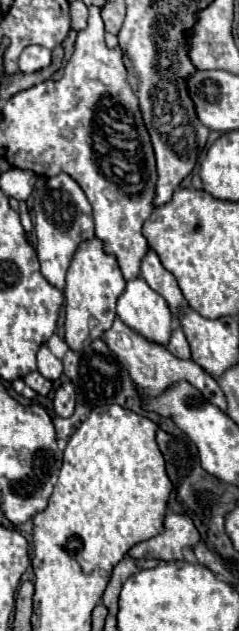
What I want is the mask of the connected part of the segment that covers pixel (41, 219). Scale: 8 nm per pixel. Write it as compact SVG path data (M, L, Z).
M66 173L50 177L42 191L34 199L34 233L36 233L36 253L40 257L42 275L58 289L66 285L66 271L70 267L72 255L84 239L94 237L92 207L80 189L80 185Z

